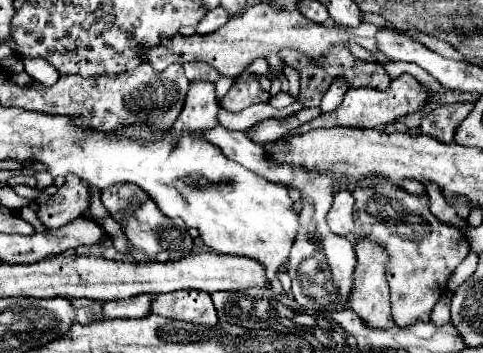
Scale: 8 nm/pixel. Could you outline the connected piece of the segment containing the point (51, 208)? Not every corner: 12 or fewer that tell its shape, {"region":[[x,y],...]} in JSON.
{"region":[[76,175],[36,217],[46,229],[58,229],[90,207],[86,185]]}

